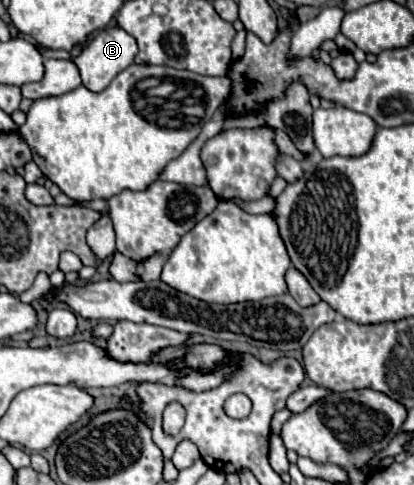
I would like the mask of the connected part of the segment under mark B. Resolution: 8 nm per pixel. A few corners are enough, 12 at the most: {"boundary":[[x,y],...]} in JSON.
{"boundary":[[118,27],[74,59],[82,83],[104,91],[134,63],[138,43]]}

